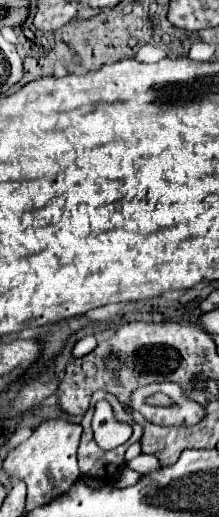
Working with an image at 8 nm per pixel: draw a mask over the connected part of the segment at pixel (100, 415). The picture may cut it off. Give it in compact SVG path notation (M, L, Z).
M99 401L95 405L91 425L93 425L94 439L97 441L97 445L105 451L127 443L127 439L131 437L131 431L133 431L131 425L115 419L113 409L107 401Z

